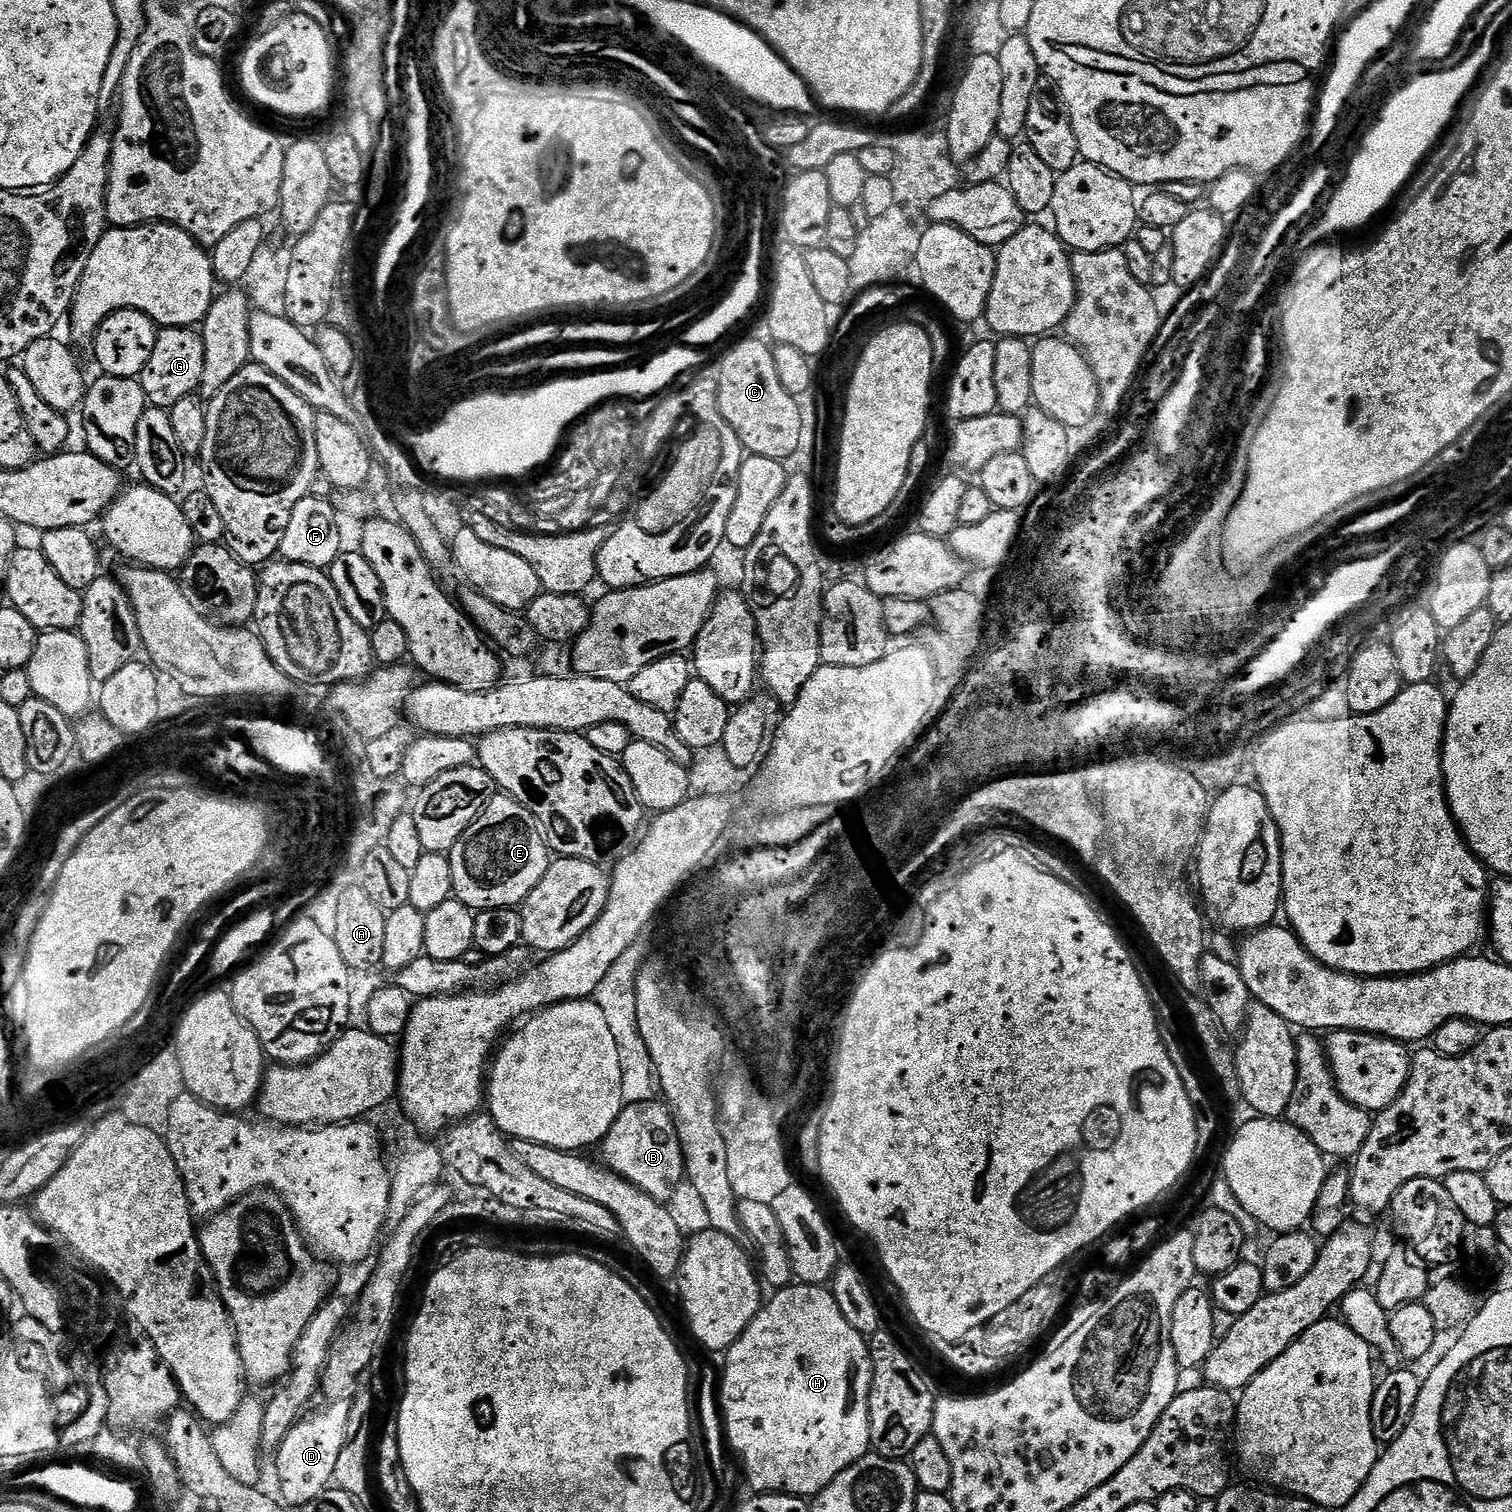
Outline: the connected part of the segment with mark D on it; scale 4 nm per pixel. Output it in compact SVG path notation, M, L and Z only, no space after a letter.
M333 1401L328 1408L312 1417L303 1417L285 1436L274 1458L281 1481L279 1495L285 1505L303 1508L326 1492L333 1483L336 1463L349 1441L348 1422L351 1405Z

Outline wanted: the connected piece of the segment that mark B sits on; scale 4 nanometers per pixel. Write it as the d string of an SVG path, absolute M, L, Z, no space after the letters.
M664 1102L625 1104L620 1117L605 1134L603 1148L603 1163L654 1200L668 1202L676 1187L685 1183L684 1151L680 1148L676 1122Z

